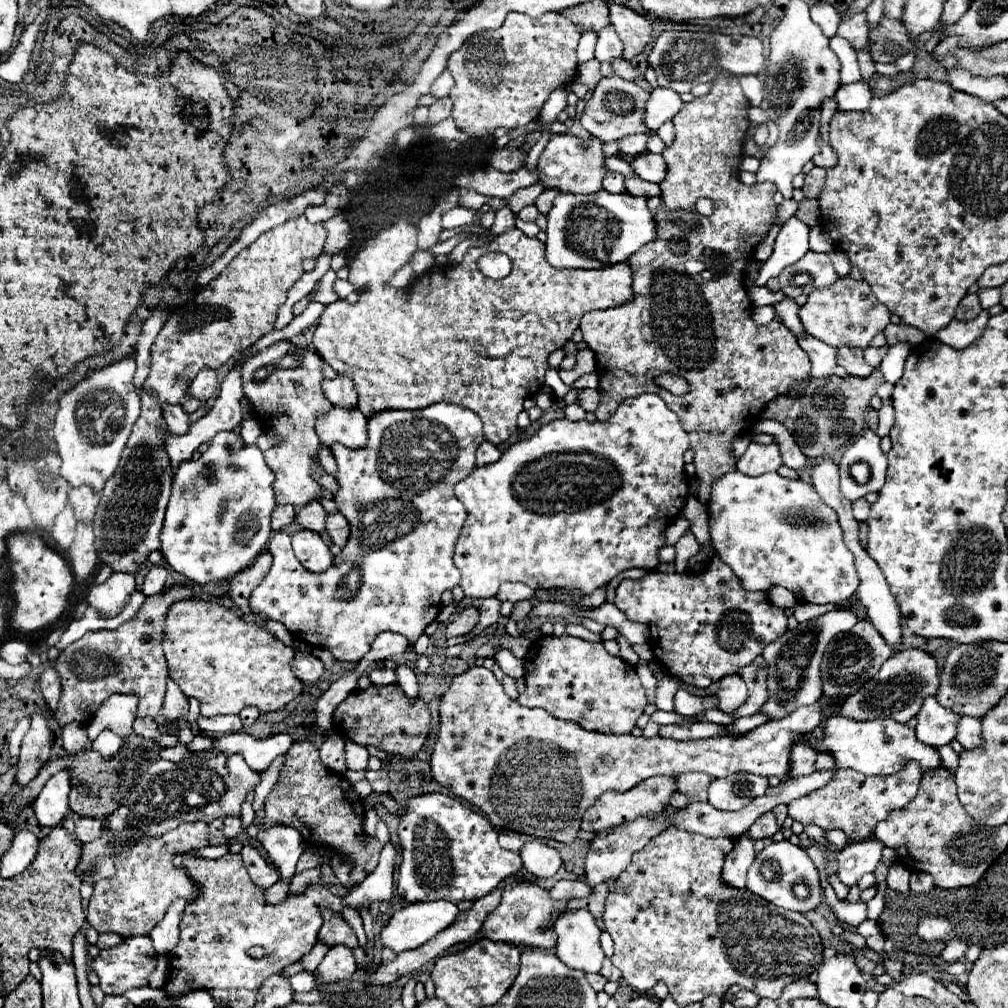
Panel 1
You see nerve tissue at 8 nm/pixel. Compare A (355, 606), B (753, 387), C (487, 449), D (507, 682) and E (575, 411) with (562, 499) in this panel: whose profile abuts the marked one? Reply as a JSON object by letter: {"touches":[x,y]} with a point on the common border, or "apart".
{"A":{"touches":[460,531]},"B":{"touches":[665,404]},"C":{"touches":[489,464]},"D":"apart","E":{"touches":[572,420]}}

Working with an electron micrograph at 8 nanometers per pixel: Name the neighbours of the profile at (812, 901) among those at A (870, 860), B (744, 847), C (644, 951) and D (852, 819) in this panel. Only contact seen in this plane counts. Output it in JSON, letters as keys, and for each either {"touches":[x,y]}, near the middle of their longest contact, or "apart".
{"A":"apart","B":{"touches":[748,868]},"C":{"touches":[772,903]},"D":"apart"}

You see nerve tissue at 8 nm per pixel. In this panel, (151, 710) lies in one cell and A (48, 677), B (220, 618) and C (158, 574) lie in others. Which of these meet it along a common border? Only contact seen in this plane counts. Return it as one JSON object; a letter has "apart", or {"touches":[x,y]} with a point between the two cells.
{"A":{"touches":[60,685]},"B":{"touches":[164,630]},"C":{"touches":[155,595]}}

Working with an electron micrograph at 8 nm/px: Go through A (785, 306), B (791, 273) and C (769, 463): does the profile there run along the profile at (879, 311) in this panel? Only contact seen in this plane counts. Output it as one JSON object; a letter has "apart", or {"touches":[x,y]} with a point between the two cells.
{"A":{"touches":[801,321]},"B":{"touches":[823,287]},"C":"apart"}

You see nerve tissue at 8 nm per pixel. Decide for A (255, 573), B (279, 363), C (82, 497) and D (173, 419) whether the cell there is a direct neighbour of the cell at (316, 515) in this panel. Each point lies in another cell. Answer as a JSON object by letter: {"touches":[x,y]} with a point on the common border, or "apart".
{"A":"apart","B":{"touches":[308,504]},"C":"apart","D":"apart"}

